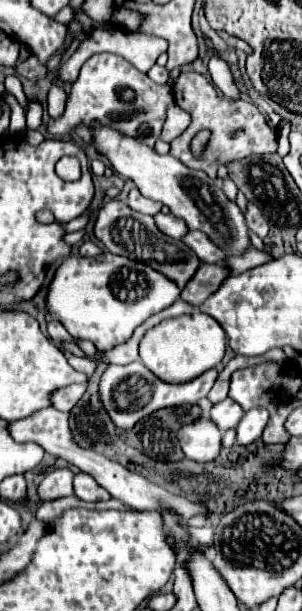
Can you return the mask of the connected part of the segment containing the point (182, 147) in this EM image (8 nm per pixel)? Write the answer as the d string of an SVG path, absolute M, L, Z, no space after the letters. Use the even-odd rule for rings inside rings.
M183 71L173 85L173 93L175 93L175 103L191 115L191 125L177 139L171 141L169 153L173 157L177 157L181 163L185 163L187 167L201 169L211 179L215 179L217 177L217 159L221 163L229 163L229 161L235 161L235 159L241 159L241 157L247 157L253 153L265 155L265 153L277 151L277 137L271 131L271 127L265 123L265 117L259 113L259 109L245 99L241 99L241 107L235 107L233 99L219 97L217 87L207 77L195 73L195 71ZM203 129L211 131L211 137L209 137L203 153L199 157L195 157L189 145L191 145L193 137Z

